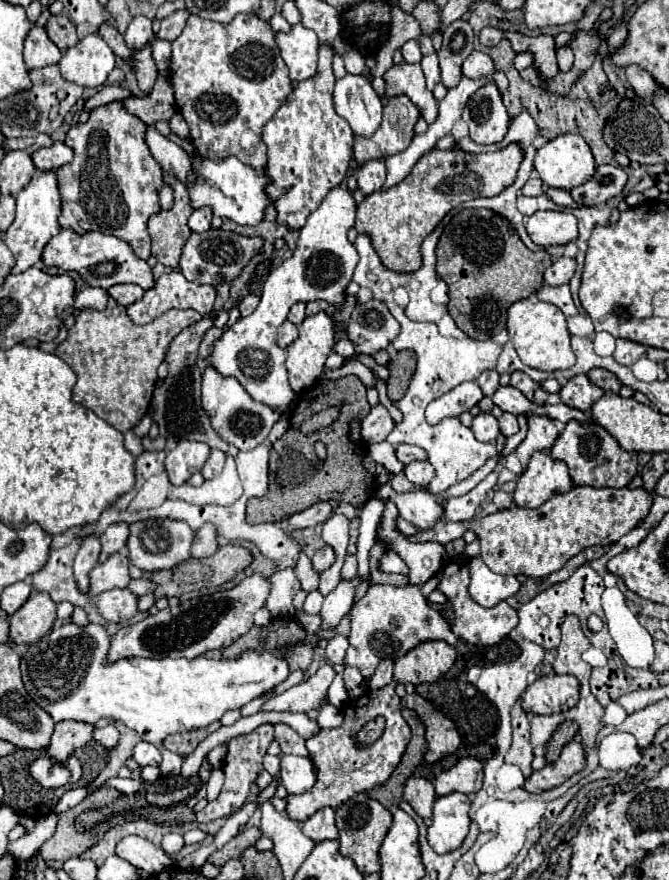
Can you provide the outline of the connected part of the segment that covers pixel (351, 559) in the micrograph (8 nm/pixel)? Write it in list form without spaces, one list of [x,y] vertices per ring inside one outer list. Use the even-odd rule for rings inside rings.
[[[347,556],[343,570],[341,570],[341,578],[343,580],[353,580],[357,576],[357,558],[355,556]]]

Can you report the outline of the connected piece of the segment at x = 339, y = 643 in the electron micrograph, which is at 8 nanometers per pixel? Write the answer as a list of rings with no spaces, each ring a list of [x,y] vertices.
[[[335,636],[335,638],[331,638],[331,640],[327,642],[327,648],[325,648],[327,660],[329,660],[331,664],[343,664],[347,646],[349,646],[349,642],[347,642],[345,636]]]

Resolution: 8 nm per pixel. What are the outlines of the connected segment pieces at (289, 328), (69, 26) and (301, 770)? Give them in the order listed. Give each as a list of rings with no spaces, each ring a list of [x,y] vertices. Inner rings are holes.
[[[285,320],[281,326],[279,326],[279,332],[277,332],[277,344],[281,348],[287,348],[291,342],[297,340],[297,326],[291,324],[289,320]]]
[[[51,16],[45,28],[47,28],[49,38],[55,42],[55,46],[61,52],[65,52],[67,48],[71,48],[73,44],[79,42],[77,32],[75,32],[75,24],[67,16]]]
[[[293,754],[281,756],[281,784],[289,794],[303,794],[313,788],[315,774],[311,760]]]

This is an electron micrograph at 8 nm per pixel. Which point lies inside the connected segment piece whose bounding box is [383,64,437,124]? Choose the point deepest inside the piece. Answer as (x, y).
(409, 80)

